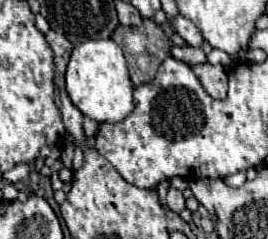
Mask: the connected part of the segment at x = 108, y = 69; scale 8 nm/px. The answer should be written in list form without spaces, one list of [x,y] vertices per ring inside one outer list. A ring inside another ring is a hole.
[[[111,38],[107,40],[87,40],[77,44],[71,52],[71,60],[67,64],[67,94],[71,102],[89,118],[97,122],[121,122],[133,112],[133,82],[129,80],[127,62],[123,58],[121,46],[117,46]]]

